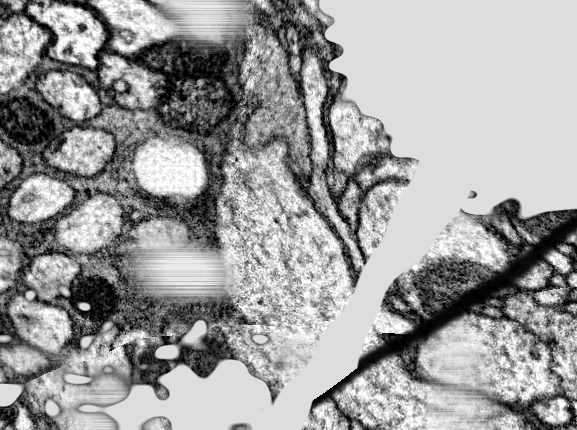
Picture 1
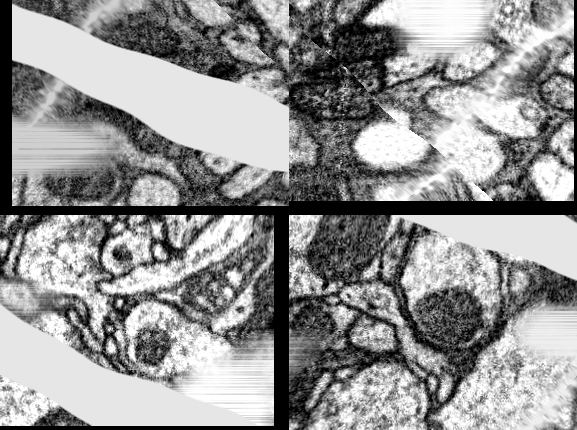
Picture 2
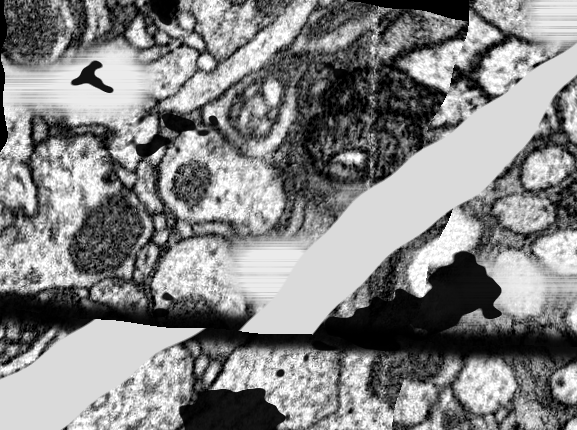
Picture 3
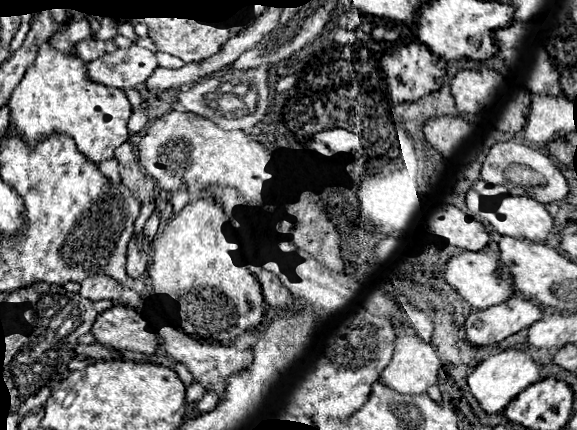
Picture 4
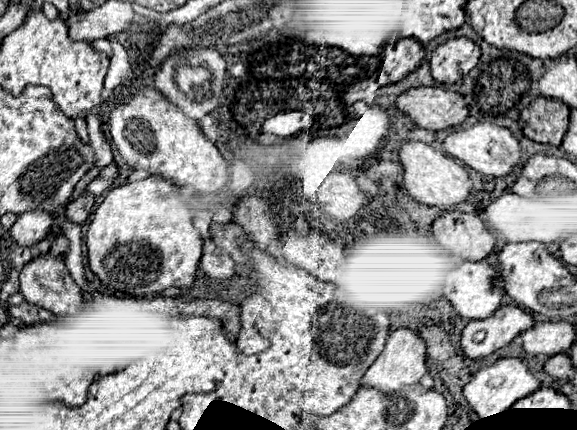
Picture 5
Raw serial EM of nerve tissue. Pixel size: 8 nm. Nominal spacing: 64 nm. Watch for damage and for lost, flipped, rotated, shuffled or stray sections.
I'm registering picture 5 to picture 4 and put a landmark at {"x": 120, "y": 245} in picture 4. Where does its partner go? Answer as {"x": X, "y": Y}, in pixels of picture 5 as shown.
{"x": 70, "y": 183}

